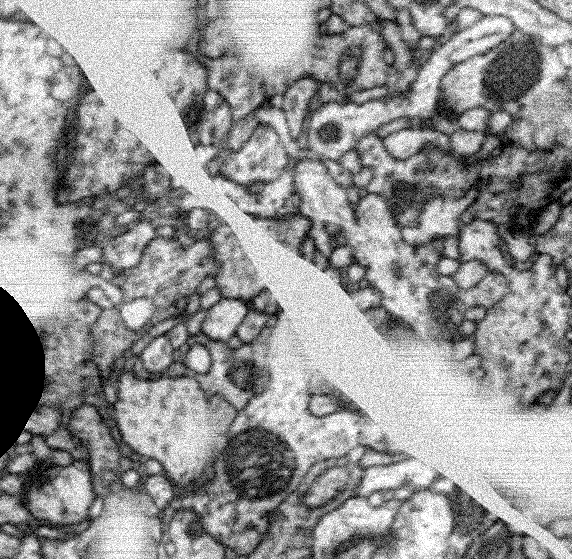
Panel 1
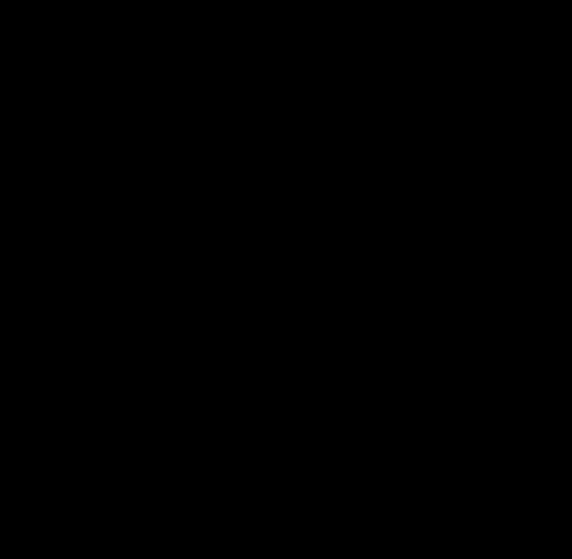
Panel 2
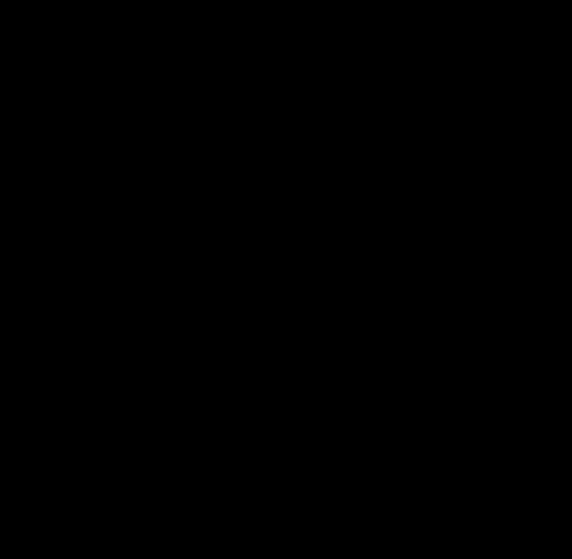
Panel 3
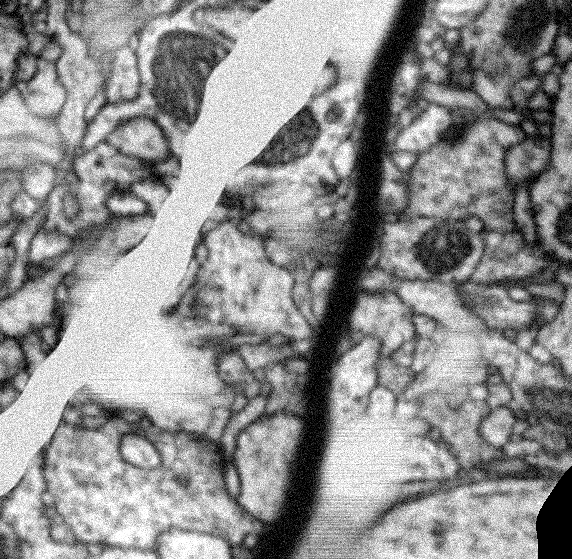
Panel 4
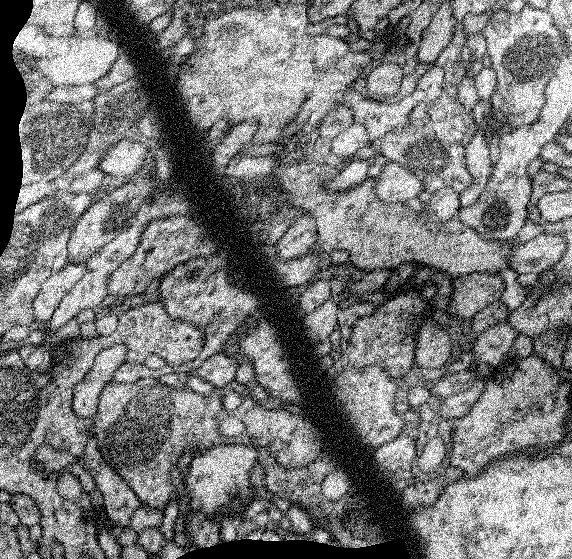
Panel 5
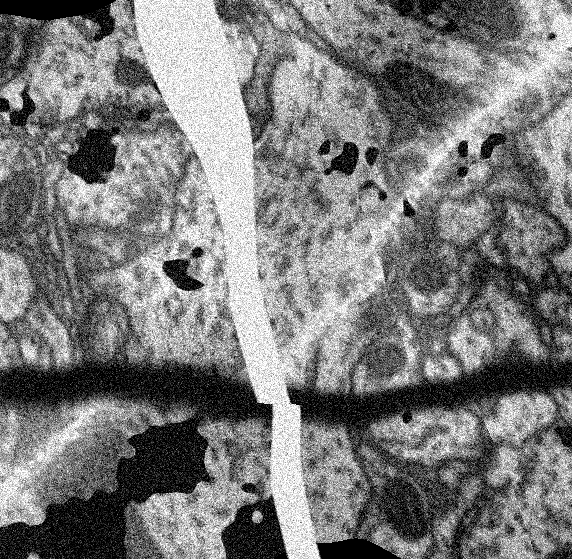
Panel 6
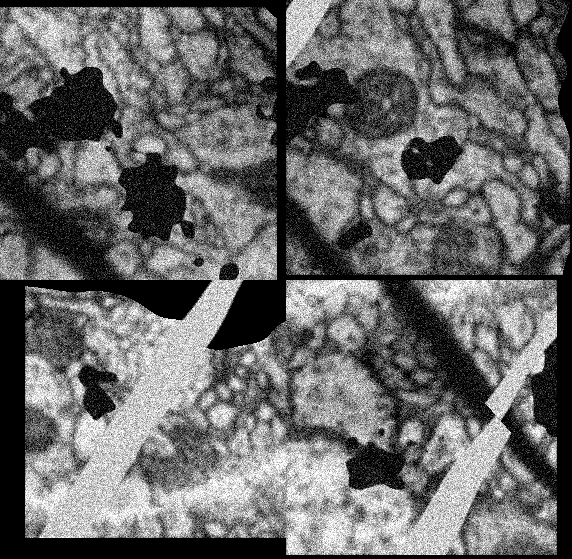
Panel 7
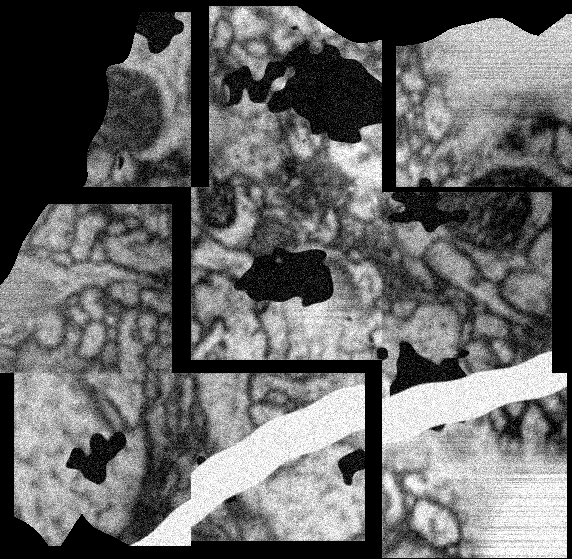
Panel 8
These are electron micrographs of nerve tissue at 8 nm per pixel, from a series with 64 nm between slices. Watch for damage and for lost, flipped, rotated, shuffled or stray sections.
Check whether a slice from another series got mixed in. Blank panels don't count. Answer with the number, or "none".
6

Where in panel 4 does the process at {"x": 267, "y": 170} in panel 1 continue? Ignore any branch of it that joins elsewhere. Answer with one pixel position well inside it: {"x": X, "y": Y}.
{"x": 425, "y": 327}

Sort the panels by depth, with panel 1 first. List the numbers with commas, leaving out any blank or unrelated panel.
1, 5, 7, 8, 4

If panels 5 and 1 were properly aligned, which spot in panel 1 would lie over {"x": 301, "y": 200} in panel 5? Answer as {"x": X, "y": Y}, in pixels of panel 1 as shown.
{"x": 389, "y": 301}

